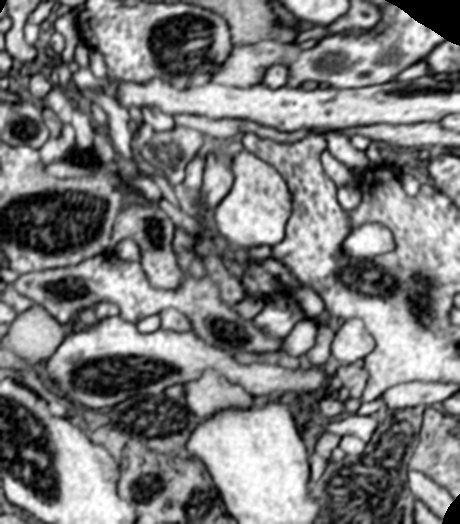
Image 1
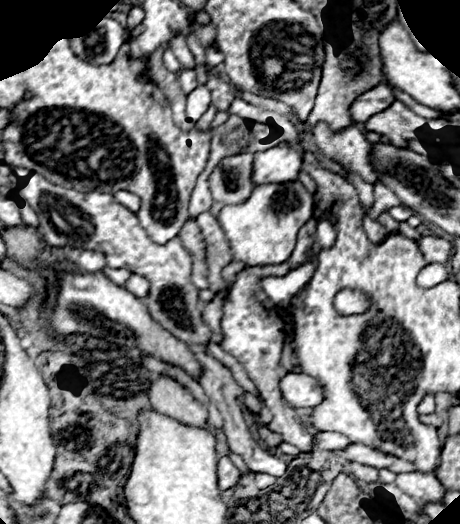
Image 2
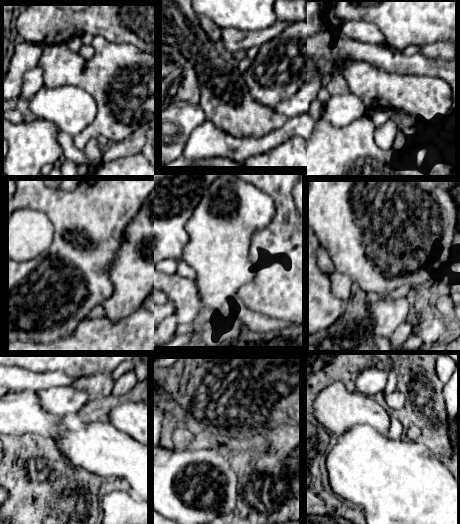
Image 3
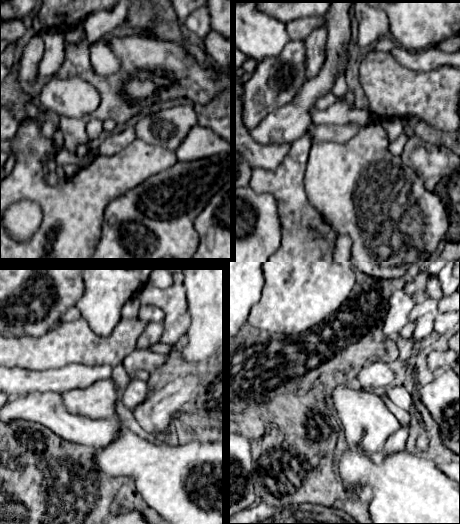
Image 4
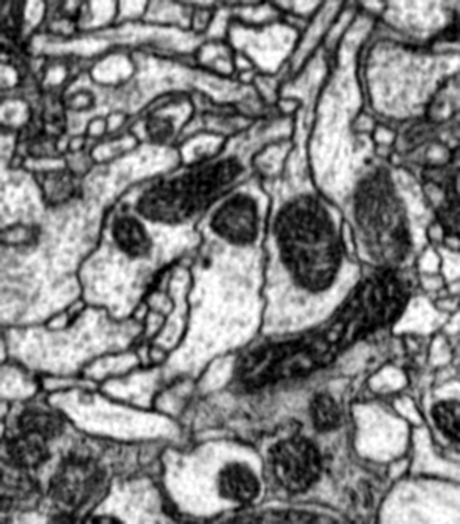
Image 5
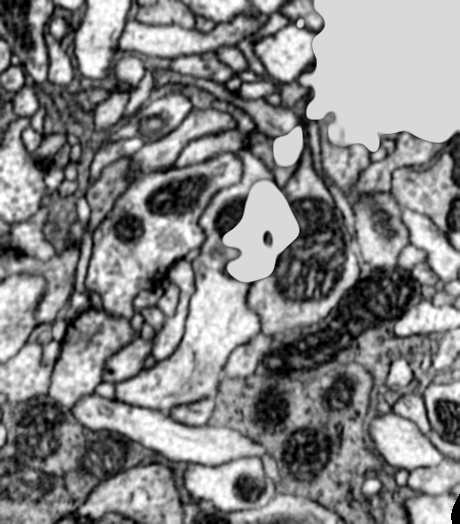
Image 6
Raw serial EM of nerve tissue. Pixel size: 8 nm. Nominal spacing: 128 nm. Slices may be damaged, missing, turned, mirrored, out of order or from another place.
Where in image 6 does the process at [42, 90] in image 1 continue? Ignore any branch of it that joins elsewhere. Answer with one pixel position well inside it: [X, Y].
[26, 103]

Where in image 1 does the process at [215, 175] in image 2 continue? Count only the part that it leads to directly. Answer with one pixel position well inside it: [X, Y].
[194, 177]

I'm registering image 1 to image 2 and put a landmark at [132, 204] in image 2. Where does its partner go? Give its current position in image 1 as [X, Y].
[117, 251]

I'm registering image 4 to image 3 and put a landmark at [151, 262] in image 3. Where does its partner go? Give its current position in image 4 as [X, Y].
[143, 253]

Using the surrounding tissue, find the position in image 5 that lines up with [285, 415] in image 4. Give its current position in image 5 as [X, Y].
[287, 417]

